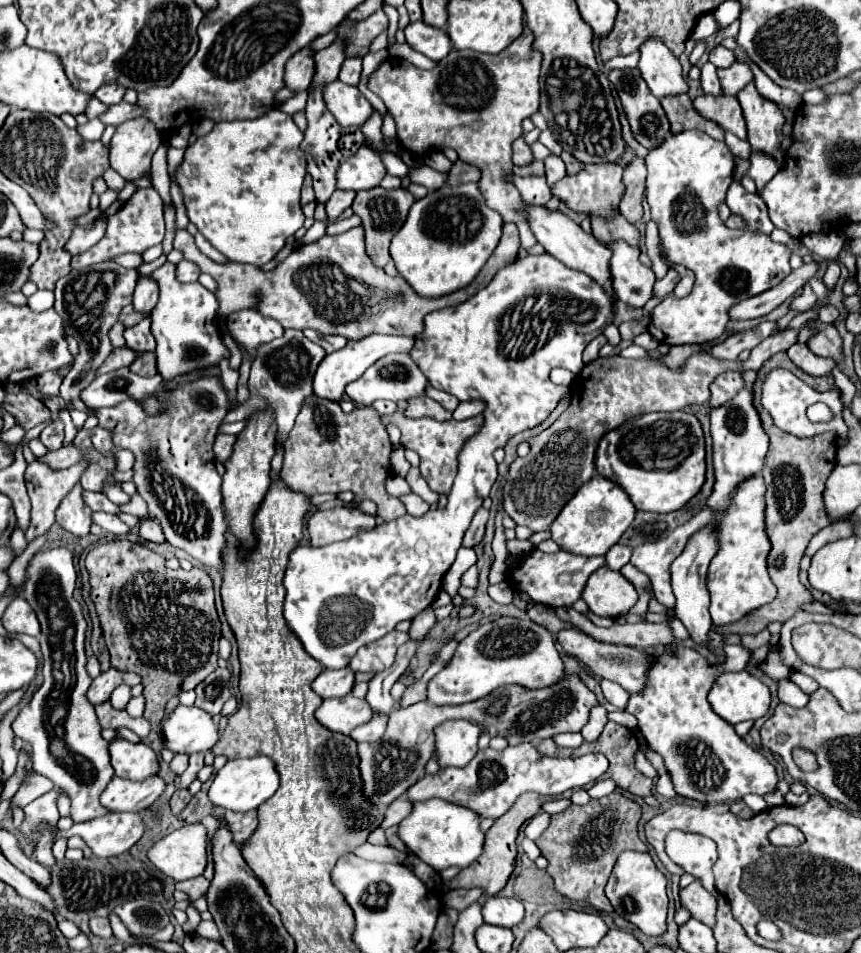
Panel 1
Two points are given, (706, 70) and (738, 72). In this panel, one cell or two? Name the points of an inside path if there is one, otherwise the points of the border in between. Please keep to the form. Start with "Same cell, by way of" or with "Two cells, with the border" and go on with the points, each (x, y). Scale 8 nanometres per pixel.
Two cells, with the border (718, 68), (717, 75), (719, 76), (724, 94)

